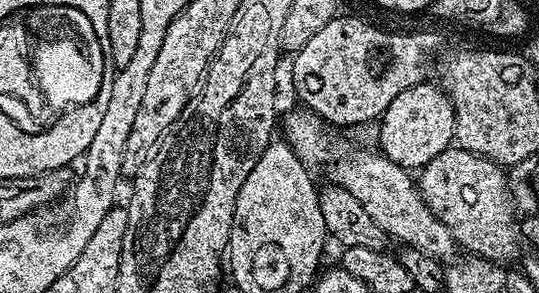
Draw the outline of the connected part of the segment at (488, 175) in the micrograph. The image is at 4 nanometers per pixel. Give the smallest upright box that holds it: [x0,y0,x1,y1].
[418,148,522,264]

